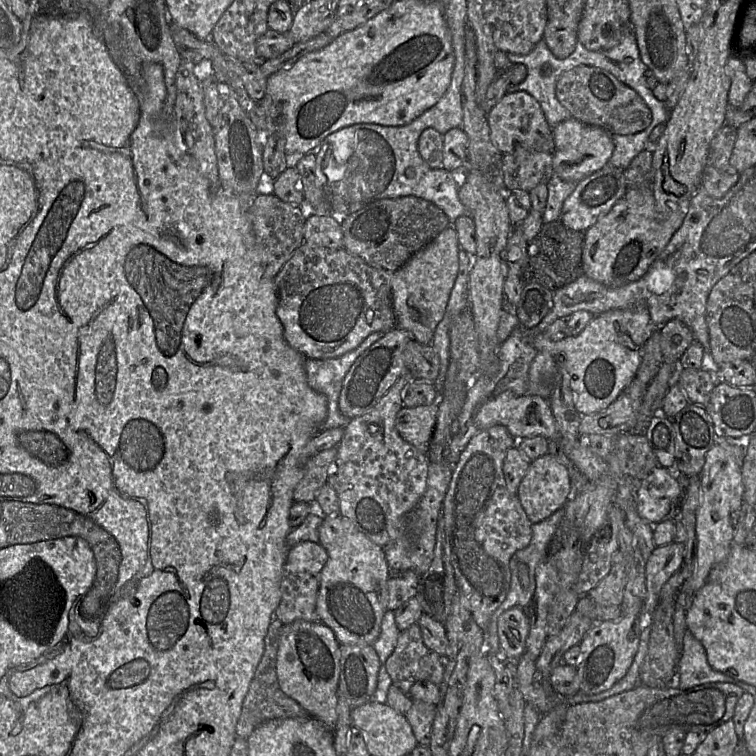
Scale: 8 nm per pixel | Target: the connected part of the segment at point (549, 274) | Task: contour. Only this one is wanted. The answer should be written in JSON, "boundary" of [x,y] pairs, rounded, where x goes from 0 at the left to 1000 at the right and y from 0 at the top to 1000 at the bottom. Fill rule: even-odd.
{"boundary":[[[742,292],[718,295],[710,312],[698,320],[689,354],[693,376],[709,374],[730,385],[739,382],[772,364],[772,307],[749,300]]]}

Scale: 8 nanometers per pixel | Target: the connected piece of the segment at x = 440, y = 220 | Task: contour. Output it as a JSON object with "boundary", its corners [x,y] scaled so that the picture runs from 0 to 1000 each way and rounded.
{"boundary":[[[548,259],[503,263],[451,294],[454,328],[493,353],[521,360],[595,298],[587,279],[562,263]]]}

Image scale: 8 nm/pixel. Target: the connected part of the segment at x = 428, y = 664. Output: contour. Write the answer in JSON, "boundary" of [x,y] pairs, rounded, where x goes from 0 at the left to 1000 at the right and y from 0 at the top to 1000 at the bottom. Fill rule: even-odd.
{"boundary":[[[553,824],[529,836],[520,864],[507,880],[519,898],[519,906],[541,918],[545,906],[566,901],[581,907],[586,901],[587,872],[560,849]]]}

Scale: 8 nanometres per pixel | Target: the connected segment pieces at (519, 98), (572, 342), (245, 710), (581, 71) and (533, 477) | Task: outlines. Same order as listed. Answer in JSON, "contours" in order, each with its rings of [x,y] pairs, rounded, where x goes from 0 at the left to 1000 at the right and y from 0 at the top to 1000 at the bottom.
{"contours":[[[[671,123],[644,151],[651,189],[665,204],[710,200],[733,202],[731,169],[713,135],[700,123]]],[[[856,406],[811,409],[787,418],[763,444],[730,451],[720,440],[706,442],[702,455],[714,466],[730,470],[754,500],[754,513],[769,549],[800,542],[841,500],[849,480],[851,460],[869,434]]],[[[362,817],[354,831],[349,847],[349,864],[339,884],[329,913],[321,927],[317,948],[313,954],[312,971],[317,976],[327,978],[343,959],[357,952],[377,950],[403,952],[413,948],[393,927],[380,921],[369,907],[365,876],[374,828],[376,824]]],[[[765,87],[747,94],[737,107],[735,127],[758,156],[799,169],[808,177],[841,177],[862,160],[862,149],[847,126],[795,90]]],[[[728,599],[701,611],[683,652],[704,693],[718,689],[739,672],[745,672],[757,653],[758,642],[751,619]]]]}

